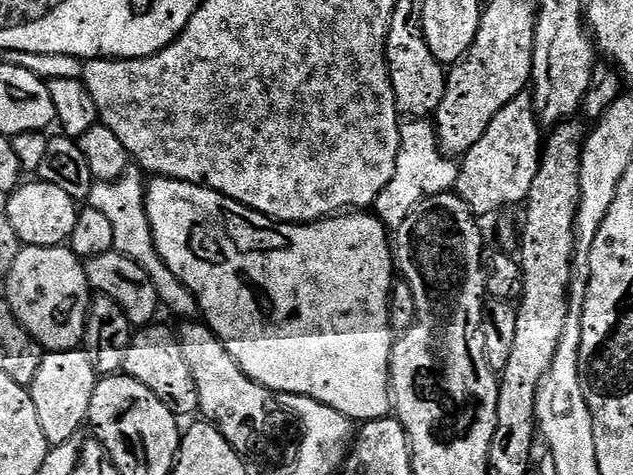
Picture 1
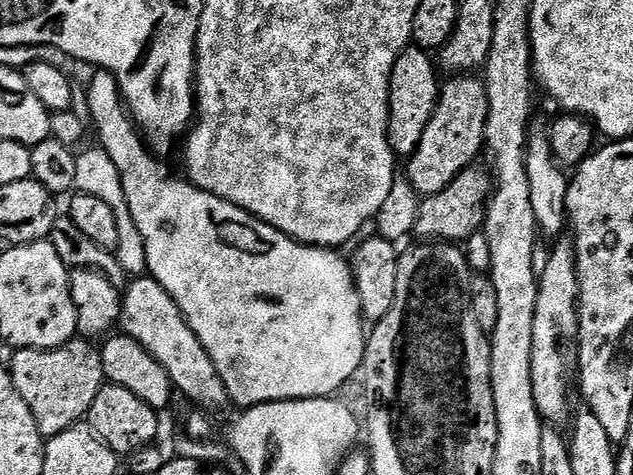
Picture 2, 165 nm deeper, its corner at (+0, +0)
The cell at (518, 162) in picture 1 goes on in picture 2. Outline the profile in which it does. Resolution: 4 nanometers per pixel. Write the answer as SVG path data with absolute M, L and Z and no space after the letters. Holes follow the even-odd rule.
M483 163L462 170L446 190L433 196L425 196L420 202L420 213L415 235L428 242L467 242L472 235L484 227L488 201L494 191L494 176Z

